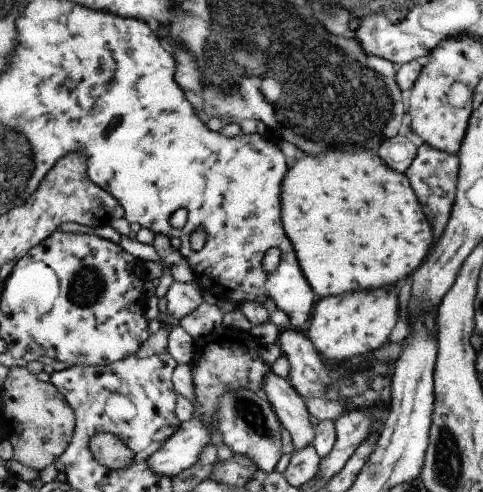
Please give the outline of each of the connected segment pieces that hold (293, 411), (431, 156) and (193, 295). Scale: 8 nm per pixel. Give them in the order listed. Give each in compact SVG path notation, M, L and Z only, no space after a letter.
M271 373L263 380L263 391L269 402L274 406L283 428L290 433L293 450L303 450L311 446L313 429L309 410L305 406L303 396L293 388L288 378L281 378Z
M422 144L416 148L415 158L411 160L411 164L405 170L404 175L407 177L413 194L419 201L419 206L423 211L423 216L429 222L431 232L433 233L433 241L428 252L431 252L437 244L437 240L441 238L447 220L453 208L453 199L455 198L456 182L458 171L458 158L457 154L447 154L441 150L435 150L427 144Z
M173 281L166 293L168 310L173 318L182 321L190 314L197 311L204 303L203 292L200 286L195 283L184 283Z

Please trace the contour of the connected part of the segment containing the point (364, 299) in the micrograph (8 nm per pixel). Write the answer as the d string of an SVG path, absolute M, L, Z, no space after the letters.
M359 290L345 295L327 296L315 304L314 315L308 326L311 344L321 358L341 362L381 348L388 342L389 332L398 318L397 290Z

